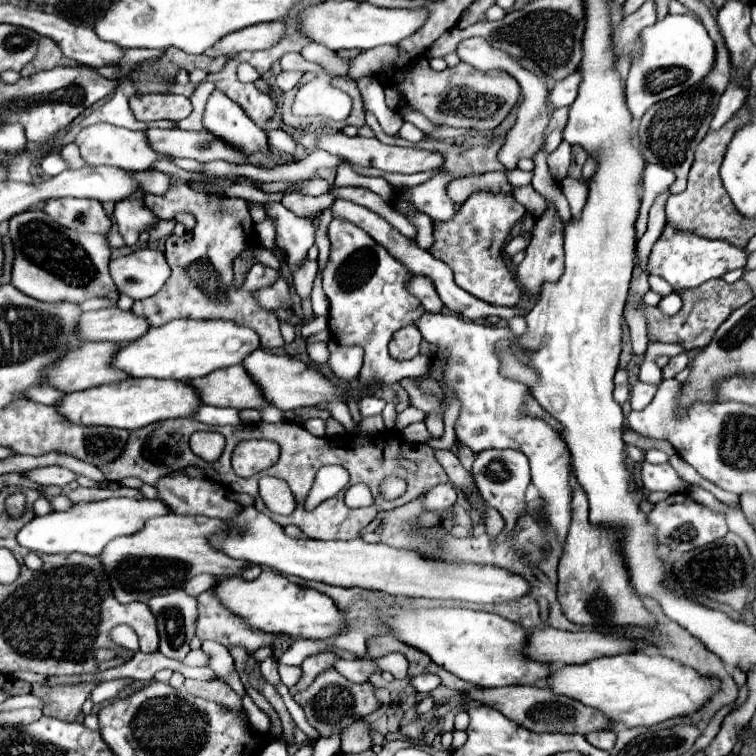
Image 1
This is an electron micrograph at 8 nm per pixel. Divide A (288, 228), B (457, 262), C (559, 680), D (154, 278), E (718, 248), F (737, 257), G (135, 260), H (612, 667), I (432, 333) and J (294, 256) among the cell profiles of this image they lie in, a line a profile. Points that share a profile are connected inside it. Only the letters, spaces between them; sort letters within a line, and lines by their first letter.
A J
B
C H
D G
E F
I

